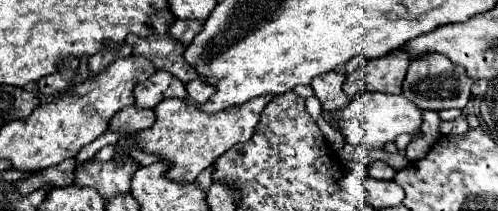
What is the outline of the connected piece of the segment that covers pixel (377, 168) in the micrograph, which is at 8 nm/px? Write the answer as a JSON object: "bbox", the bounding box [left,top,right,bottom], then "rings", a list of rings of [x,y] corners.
{"bbox":[367,161,395,179],"rings":[[[373,161],[373,163],[369,163],[369,167],[367,167],[367,171],[369,171],[369,175],[371,177],[377,177],[377,179],[393,179],[395,177],[395,169],[391,169],[387,163],[383,163],[383,161]]]}

